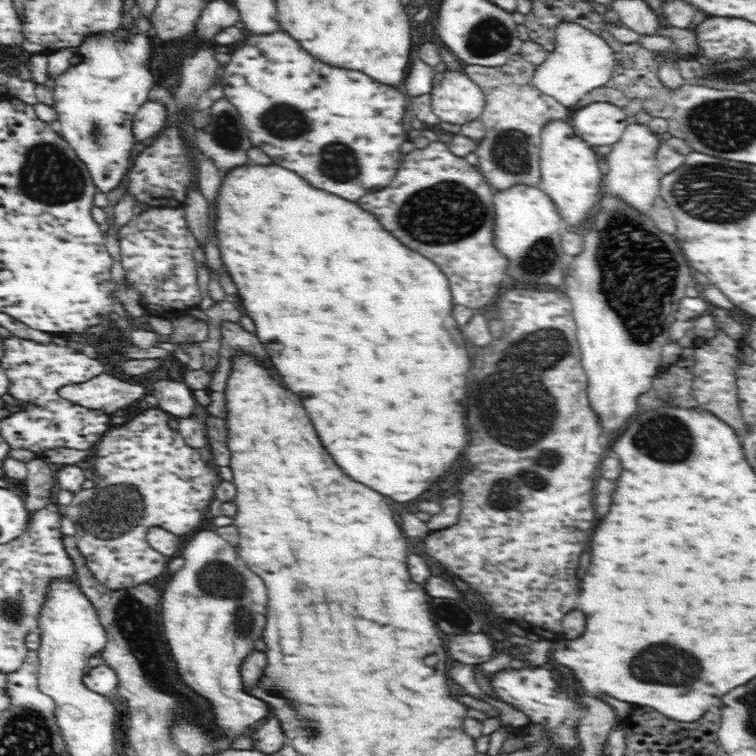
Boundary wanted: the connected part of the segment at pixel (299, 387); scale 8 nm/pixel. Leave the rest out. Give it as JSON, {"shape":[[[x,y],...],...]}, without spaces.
{"shape":[[[238,166],[238,168],[232,168],[232,170],[222,178],[216,207],[217,218],[215,230],[217,231],[219,242],[218,248],[221,254],[223,268],[228,271],[228,274],[232,276],[232,280],[236,282],[236,286],[238,286],[237,294],[242,296],[242,302],[239,302],[239,304],[244,304],[242,308],[246,308],[246,310],[243,312],[246,312],[245,315],[250,316],[250,318],[254,320],[254,324],[256,324],[256,334],[258,334],[258,338],[264,342],[264,348],[268,350],[270,360],[272,360],[274,366],[278,368],[280,376],[284,378],[286,388],[290,388],[294,394],[298,394],[298,398],[302,400],[306,412],[308,412],[310,418],[314,420],[312,426],[314,426],[316,434],[320,436],[320,442],[322,442],[322,446],[326,448],[326,452],[334,458],[334,462],[344,470],[346,476],[350,476],[352,480],[356,480],[356,482],[360,482],[360,484],[364,484],[364,486],[368,486],[368,488],[374,488],[374,490],[380,492],[382,496],[386,496],[386,498],[390,498],[390,500],[394,500],[394,502],[412,502],[412,500],[418,500],[424,492],[428,492],[428,490],[432,488],[430,482],[436,482],[438,478],[442,478],[442,476],[458,462],[458,458],[460,458],[464,446],[468,446],[468,434],[466,434],[466,430],[464,430],[464,428],[466,428],[466,420],[464,420],[466,410],[464,410],[462,402],[464,402],[464,398],[466,398],[466,374],[468,374],[468,370],[470,370],[470,358],[468,358],[468,352],[466,352],[466,348],[464,348],[462,332],[460,332],[456,320],[452,318],[452,310],[450,310],[450,308],[452,308],[452,306],[450,306],[450,288],[448,288],[448,282],[446,282],[444,274],[440,272],[440,268],[438,268],[434,262],[430,262],[428,258],[424,258],[424,256],[420,256],[418,252],[412,252],[412,250],[408,250],[404,244],[400,244],[392,234],[388,234],[388,232],[380,226],[380,222],[378,222],[372,214],[368,214],[366,210],[362,210],[356,202],[348,202],[348,200],[338,198],[338,196],[334,196],[334,194],[328,194],[328,192],[318,190],[318,188],[314,188],[314,186],[308,186],[308,182],[304,182],[304,180],[298,178],[294,172],[284,170],[284,168],[280,168],[280,166],[244,166],[244,168]]]}

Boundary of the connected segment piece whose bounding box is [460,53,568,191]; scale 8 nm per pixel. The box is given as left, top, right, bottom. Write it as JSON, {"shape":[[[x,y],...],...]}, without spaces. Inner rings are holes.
{"shape":[[[520,53],[512,55],[502,66],[461,64],[460,67],[480,86],[485,96],[485,105],[478,118],[485,128],[484,138],[475,150],[479,158],[478,170],[496,191],[508,190],[516,184],[539,188],[541,129],[550,120],[566,120],[568,110],[554,98],[538,91],[532,82],[537,66]]]}

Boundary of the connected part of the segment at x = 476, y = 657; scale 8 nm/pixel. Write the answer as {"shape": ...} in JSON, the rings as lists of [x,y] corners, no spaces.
{"shape":[[[460,634],[448,636],[445,648],[448,656],[464,662],[464,664],[482,664],[492,658],[492,642],[484,634]]]}

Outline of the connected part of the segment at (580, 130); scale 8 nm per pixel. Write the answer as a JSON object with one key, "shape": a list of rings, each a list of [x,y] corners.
{"shape":[[[592,102],[572,116],[573,133],[588,146],[612,146],[616,144],[628,125],[626,107],[620,108],[608,102]]]}

